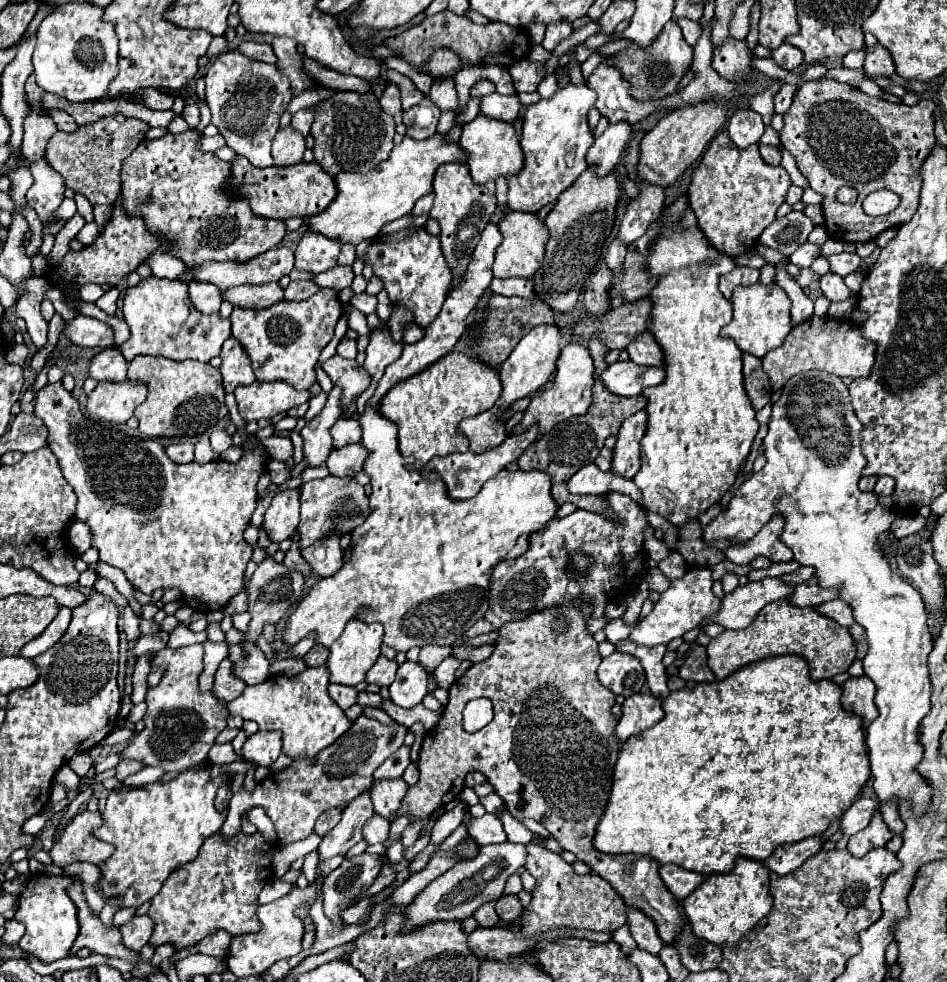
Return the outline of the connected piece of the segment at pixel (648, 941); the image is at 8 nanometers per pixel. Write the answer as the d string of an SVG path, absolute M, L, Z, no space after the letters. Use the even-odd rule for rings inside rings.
M628 909L628 923L630 923L630 931L632 931L634 941L638 943L638 949L648 951L652 955L658 955L660 947L664 943L662 943L662 939L656 933L654 921L650 917L646 917L638 909Z

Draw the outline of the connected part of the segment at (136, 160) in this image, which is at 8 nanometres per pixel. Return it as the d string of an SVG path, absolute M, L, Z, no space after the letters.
M186 131L186 133L166 133L160 139L148 141L144 139L124 161L122 161L122 203L128 213L140 213L144 217L146 227L162 237L162 243L172 249L172 255L182 259L186 265L202 265L208 261L248 261L256 255L266 253L276 247L284 233L284 221L276 219L260 219L250 211L248 201L230 197L224 191L228 181L230 165L220 161L214 153L202 153L196 147L196 141L202 133Z

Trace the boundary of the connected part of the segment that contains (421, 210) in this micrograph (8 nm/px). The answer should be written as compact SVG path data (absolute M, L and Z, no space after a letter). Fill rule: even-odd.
M430 193L430 195L424 195L422 199L416 201L416 205L414 205L414 209L412 209L412 215L428 215L432 203L434 203L434 195L432 195L432 193Z

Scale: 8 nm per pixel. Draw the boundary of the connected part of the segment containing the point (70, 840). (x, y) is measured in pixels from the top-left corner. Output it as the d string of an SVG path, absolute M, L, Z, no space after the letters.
M80 811L78 815L74 815L74 819L66 825L64 833L60 835L60 839L54 843L54 847L50 849L50 859L56 867L64 869L70 863L76 861L86 861L86 863L102 863L104 859L108 859L114 851L112 845L98 841L92 831L96 827L102 825L102 815L100 811L92 813L92 811Z

